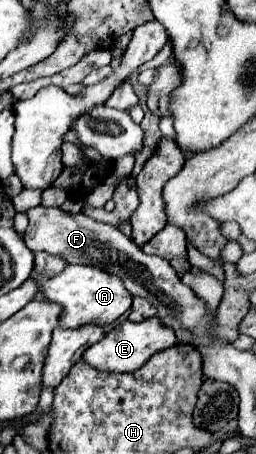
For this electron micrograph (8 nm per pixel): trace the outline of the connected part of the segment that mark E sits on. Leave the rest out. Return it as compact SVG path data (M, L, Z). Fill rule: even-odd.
M148 318L148 320L142 320L142 322L122 322L118 324L116 328L108 330L106 336L92 344L84 354L82 354L82 360L88 362L90 366L98 368L98 370L108 370L108 372L132 372L132 370L138 370L142 368L148 358L156 352L160 352L162 348L168 348L168 346L174 346L176 344L176 336L172 334L172 330L164 328L162 322L158 318Z

